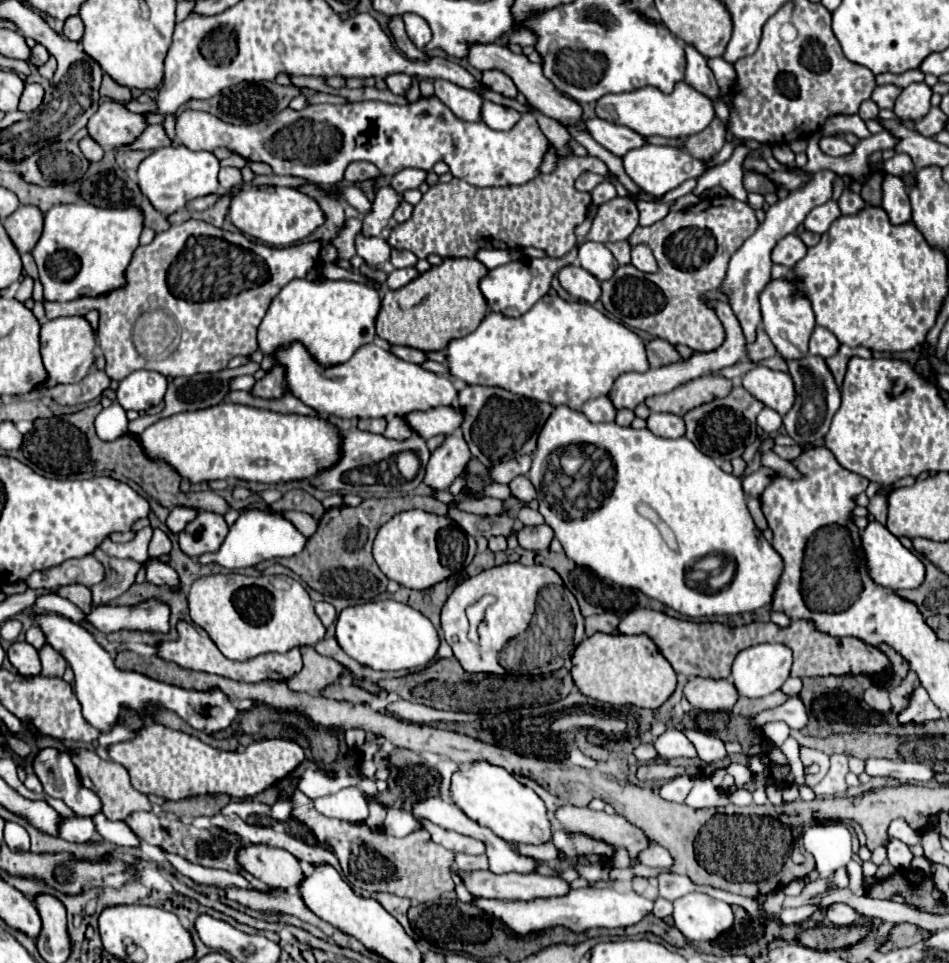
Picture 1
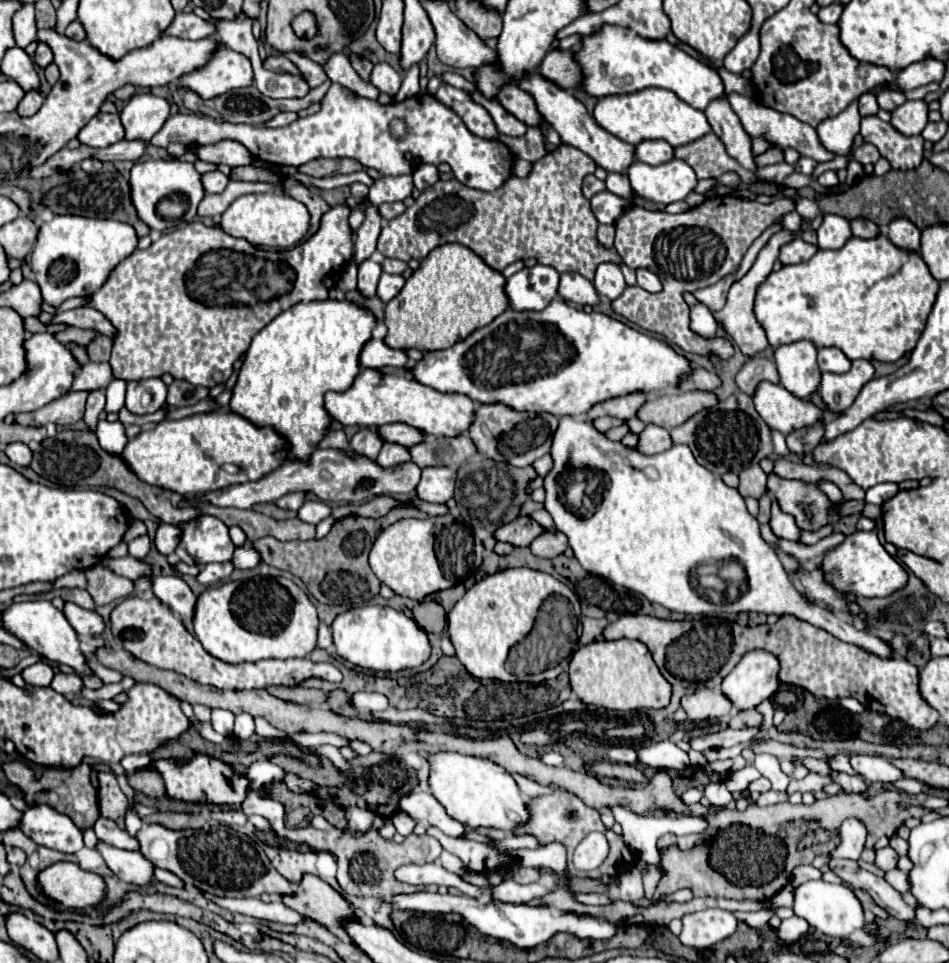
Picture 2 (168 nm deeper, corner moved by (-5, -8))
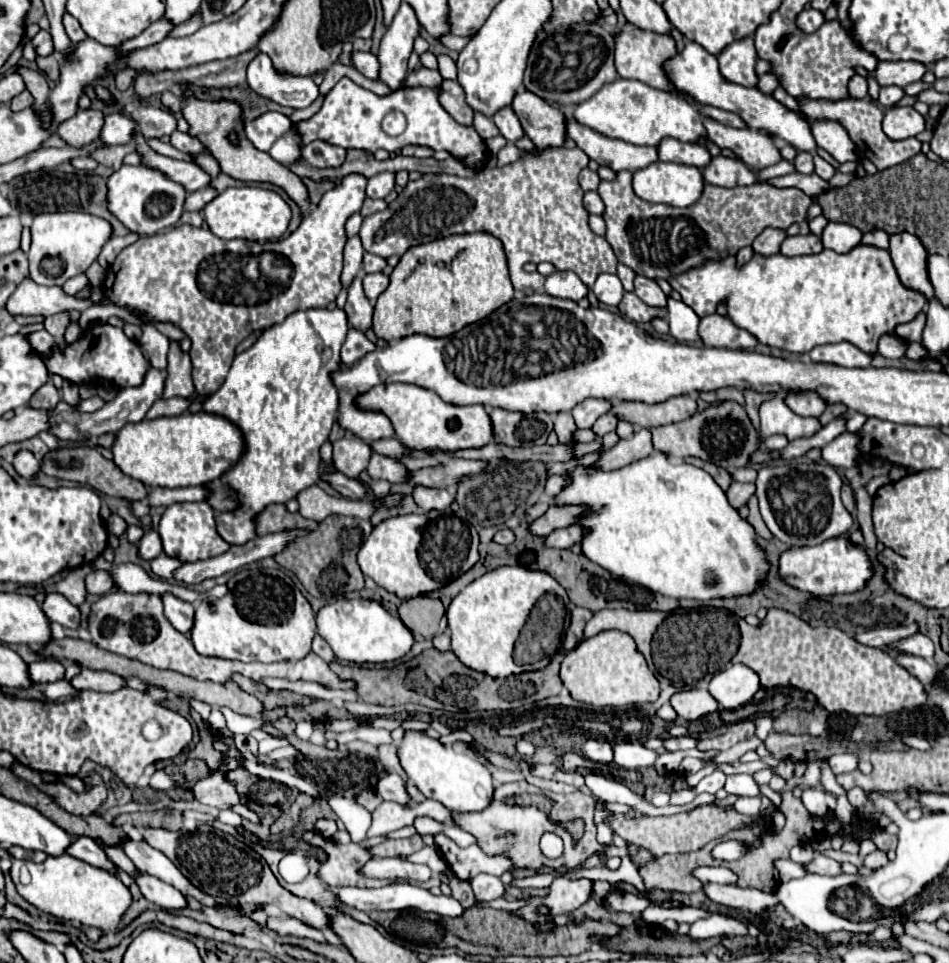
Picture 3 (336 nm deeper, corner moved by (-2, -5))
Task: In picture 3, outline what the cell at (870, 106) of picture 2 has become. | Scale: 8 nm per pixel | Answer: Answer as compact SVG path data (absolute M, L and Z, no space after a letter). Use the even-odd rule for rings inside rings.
M862 75L854 77L854 81L850 81L848 89L850 89L852 99L866 99L868 97L868 83L866 83L866 79Z

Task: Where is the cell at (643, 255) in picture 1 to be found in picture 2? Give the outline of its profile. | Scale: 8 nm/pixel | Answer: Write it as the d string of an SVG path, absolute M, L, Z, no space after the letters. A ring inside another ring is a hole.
M639 268L637 270L637 286L641 286L643 290L647 290L647 292L661 292L661 280L653 274L653 272L649 272L649 270L645 270L645 268Z

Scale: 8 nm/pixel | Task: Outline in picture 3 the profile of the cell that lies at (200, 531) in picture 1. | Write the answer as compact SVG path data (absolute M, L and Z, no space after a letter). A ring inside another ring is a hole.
M174 503L166 509L160 519L158 533L162 537L164 553L180 559L182 563L194 563L200 559L210 559L228 551L228 543L216 531L216 511L206 503Z

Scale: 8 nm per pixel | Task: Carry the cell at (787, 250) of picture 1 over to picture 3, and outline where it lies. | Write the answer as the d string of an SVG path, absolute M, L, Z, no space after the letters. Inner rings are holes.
M796 235L796 237L786 237L780 253L786 257L798 257L798 255L810 255L810 253L820 253L822 251L822 243L820 237L816 235Z

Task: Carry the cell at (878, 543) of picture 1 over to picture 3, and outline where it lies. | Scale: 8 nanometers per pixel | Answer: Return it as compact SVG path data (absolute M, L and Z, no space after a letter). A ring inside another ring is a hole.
M848 537L828 539L814 547L794 547L780 555L780 577L802 591L814 595L842 595L856 593L866 587L872 579L874 569L870 565L870 557L862 545L848 541Z

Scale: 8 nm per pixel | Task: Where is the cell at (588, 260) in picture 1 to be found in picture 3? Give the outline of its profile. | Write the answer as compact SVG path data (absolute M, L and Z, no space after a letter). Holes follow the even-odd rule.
M600 273L592 291L594 291L596 299L600 303L606 303L606 305L618 305L622 301L622 295L624 295L622 281L614 273Z

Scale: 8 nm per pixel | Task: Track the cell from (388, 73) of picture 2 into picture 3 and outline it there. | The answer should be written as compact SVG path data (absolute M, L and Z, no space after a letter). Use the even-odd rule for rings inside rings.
M354 51L352 63L354 63L354 67L356 67L364 77L368 77L368 79L378 79L378 75L380 75L380 63L378 63L378 57L376 57L376 55Z

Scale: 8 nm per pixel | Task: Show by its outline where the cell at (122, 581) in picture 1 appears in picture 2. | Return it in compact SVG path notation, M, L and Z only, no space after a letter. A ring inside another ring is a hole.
M101 564L85 570L87 590L93 596L95 604L109 604L119 598L127 598L133 592L133 582L129 578L117 576L111 570L105 570Z

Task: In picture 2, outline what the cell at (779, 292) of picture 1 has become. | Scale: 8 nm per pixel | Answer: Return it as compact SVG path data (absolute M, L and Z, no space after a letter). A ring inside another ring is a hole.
M793 342L775 350L775 362L781 386L793 396L811 402L813 392L821 384L817 366L817 348L811 342Z

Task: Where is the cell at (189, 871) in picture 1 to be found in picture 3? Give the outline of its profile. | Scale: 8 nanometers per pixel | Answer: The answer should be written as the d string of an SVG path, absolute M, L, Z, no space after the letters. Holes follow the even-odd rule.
M276 915L276 917L268 917L268 923L266 923L272 931L280 933L280 935L296 935L296 937L310 937L314 941L326 941L324 933L320 929L314 929L294 917L288 917L288 915Z

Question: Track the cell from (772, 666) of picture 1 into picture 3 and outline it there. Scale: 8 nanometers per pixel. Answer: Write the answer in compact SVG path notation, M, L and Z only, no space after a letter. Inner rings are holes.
M736 663L714 675L708 691L724 709L738 709L760 691L760 677L748 665Z

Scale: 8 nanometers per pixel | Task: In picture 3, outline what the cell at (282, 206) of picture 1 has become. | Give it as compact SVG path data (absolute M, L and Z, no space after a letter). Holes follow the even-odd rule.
M238 187L222 191L204 207L206 223L220 239L248 239L248 241L278 241L292 219L290 205L276 193L260 187Z

